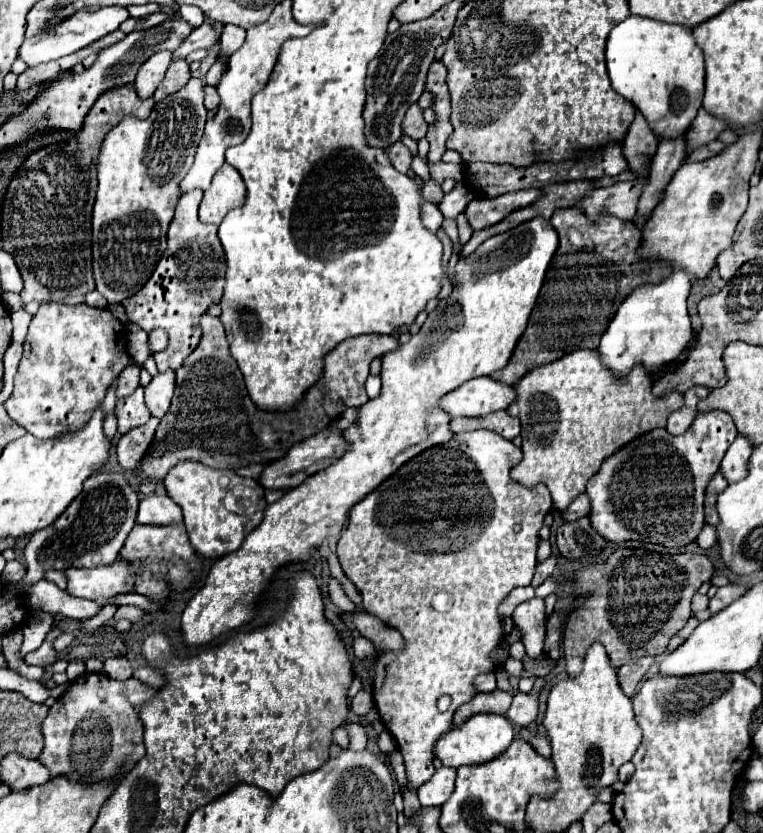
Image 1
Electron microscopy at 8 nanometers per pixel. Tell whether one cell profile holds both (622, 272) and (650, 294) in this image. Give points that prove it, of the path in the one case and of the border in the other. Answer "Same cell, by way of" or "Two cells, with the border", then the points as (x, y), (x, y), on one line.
Two cells, with the border (597, 350), (603, 333), (607, 330), (621, 303), (628, 299), (629, 295), (632, 295), (636, 288), (644, 284), (656, 285), (670, 277), (672, 272)

